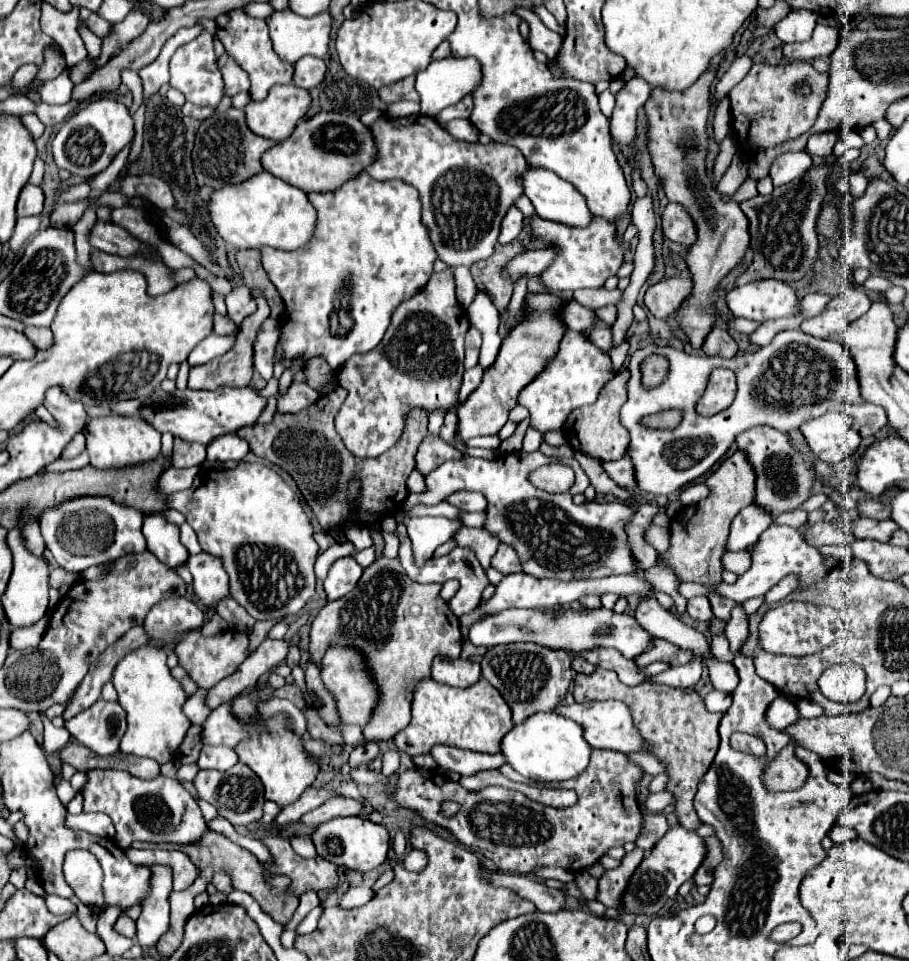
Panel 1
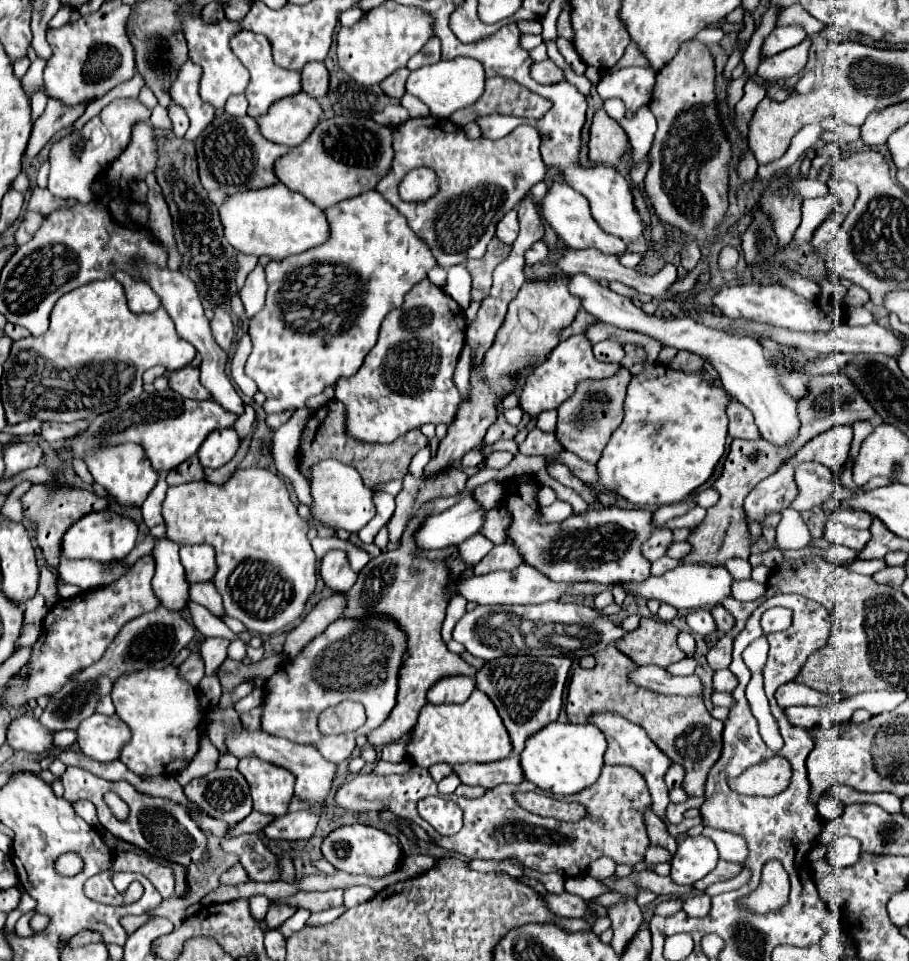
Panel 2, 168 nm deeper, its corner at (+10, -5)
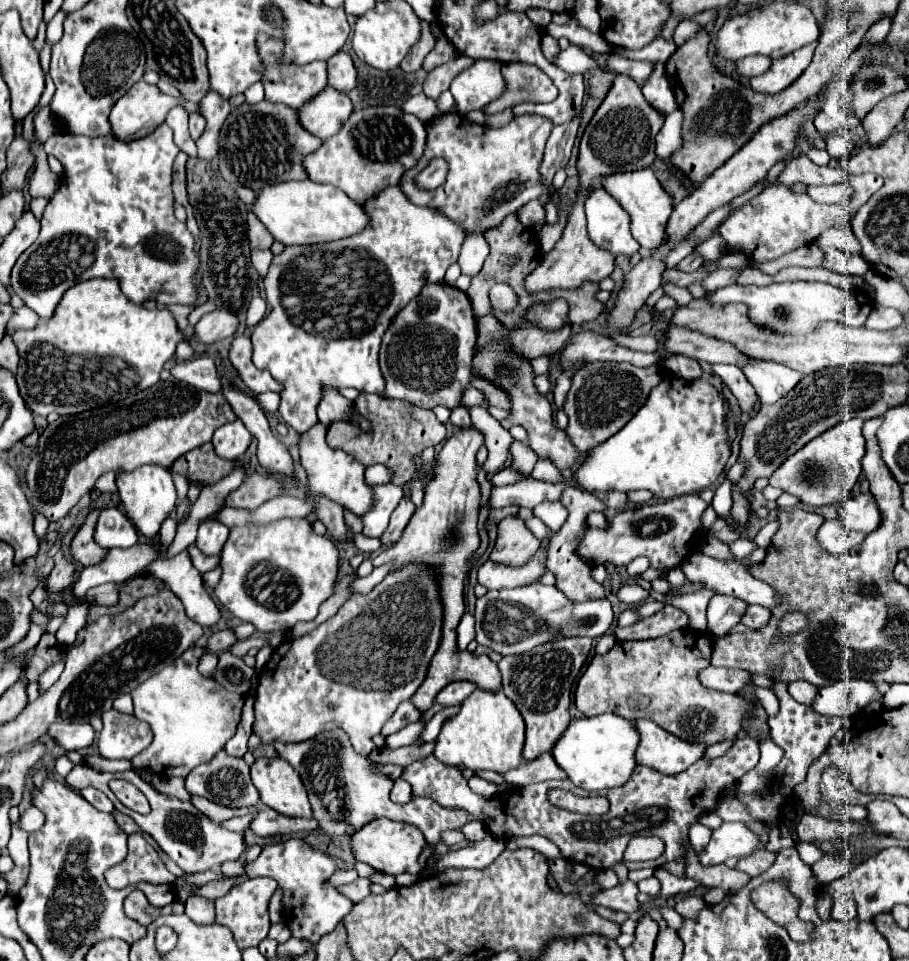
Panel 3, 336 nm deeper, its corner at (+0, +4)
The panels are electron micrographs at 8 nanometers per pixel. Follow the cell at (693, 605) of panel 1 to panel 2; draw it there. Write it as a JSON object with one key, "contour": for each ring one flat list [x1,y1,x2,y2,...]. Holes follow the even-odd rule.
{"contour":[[697,609,697,611,691,611,687,615,687,625,699,633,699,635,709,635,713,631,717,631,717,625,715,625,715,619,713,615,707,611,707,609]]}

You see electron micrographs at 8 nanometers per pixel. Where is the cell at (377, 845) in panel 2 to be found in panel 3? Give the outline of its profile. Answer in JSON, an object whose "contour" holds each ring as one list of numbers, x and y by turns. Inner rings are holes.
{"contour":[[387,818,373,820,373,822,365,824,361,830,357,830,351,836,349,844,351,844,351,852,353,852,355,860,365,862,375,870,393,874,393,876,397,876,401,872,419,874,421,868,425,866,425,860,433,852,417,828,413,828,411,824,405,824,405,822,393,822]]}

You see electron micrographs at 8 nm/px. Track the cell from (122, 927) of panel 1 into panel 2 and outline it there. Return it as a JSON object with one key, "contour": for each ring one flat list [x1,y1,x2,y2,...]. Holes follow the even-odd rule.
{"contour":[[125,915,121,921,123,921,125,931,131,935,131,933,137,931,143,923,147,923,147,919,151,919,151,915]]}

